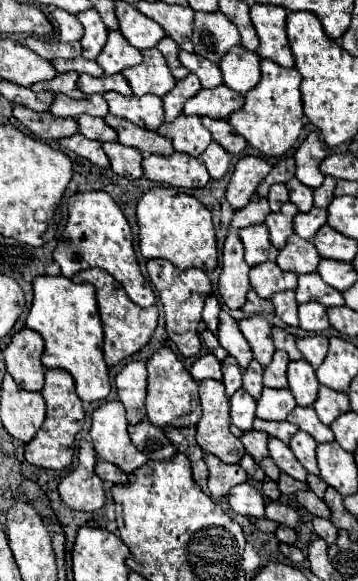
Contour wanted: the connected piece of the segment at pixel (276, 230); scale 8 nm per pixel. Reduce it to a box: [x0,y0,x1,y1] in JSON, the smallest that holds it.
[264,202,298,250]

